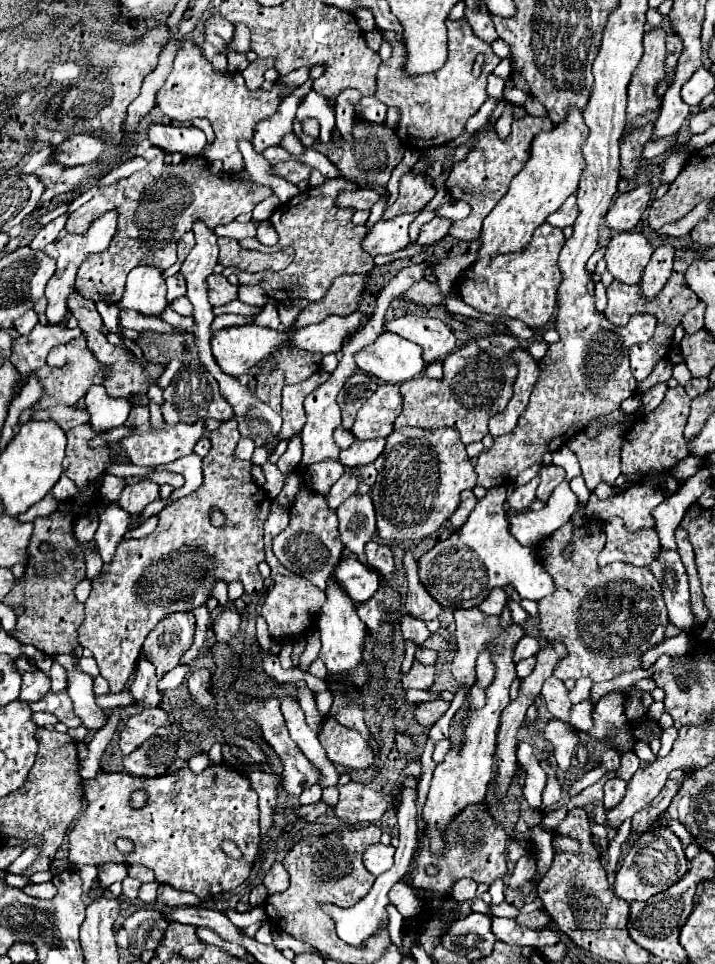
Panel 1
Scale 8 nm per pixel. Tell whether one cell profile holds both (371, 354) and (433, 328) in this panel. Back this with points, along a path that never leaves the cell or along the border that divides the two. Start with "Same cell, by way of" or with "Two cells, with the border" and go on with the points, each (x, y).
Two cells, with the border (383, 332), (395, 333), (419, 345), (422, 348), (422, 359), (426, 367)

